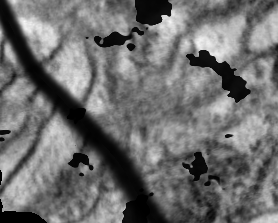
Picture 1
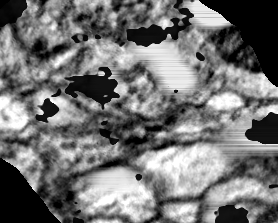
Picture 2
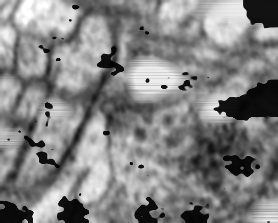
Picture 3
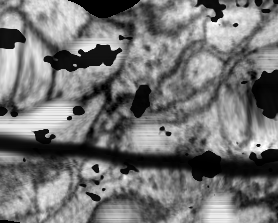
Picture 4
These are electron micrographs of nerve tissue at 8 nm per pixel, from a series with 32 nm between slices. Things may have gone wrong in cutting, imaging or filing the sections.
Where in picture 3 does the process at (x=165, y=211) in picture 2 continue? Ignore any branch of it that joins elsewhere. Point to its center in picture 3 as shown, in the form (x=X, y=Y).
(x=28, y=107)

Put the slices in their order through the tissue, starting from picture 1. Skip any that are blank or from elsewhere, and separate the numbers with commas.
1, 3, 4, 2

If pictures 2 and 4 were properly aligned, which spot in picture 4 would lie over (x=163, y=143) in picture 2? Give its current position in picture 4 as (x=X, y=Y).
(x=99, y=120)

